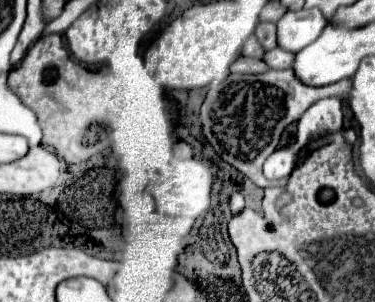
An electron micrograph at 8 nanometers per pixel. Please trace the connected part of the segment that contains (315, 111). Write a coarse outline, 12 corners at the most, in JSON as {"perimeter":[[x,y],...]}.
{"perimeter":[[325,97],[299,119],[297,141],[335,133],[341,101]]}

